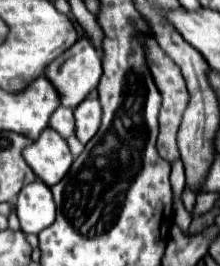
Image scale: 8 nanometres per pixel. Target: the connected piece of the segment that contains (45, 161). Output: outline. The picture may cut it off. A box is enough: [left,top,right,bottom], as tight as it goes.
[24,127,74,187]

